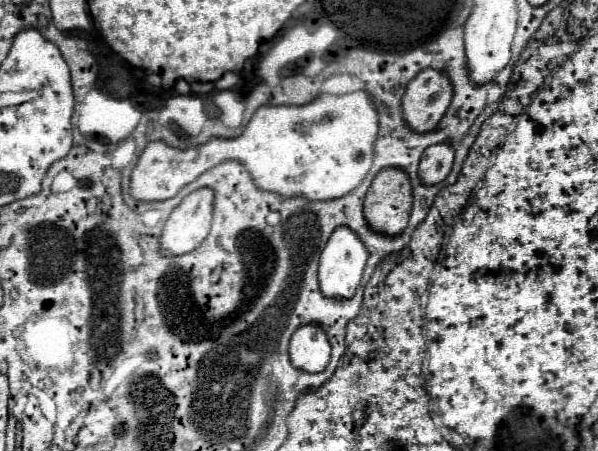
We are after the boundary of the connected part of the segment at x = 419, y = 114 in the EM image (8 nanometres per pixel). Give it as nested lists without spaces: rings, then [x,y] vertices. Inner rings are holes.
[[[427,68],[423,72],[419,72],[409,84],[407,90],[401,98],[401,106],[403,106],[403,120],[405,124],[419,134],[431,132],[435,130],[437,122],[443,118],[445,110],[449,108],[449,98],[453,96],[453,86],[449,86],[449,78],[445,78],[445,72]]]

